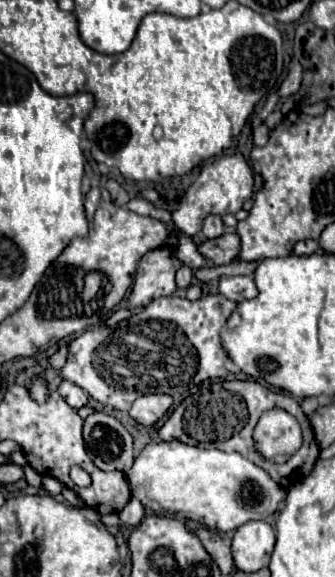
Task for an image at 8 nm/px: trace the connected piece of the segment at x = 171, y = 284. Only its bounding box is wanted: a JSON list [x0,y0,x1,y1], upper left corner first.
[128,246,182,308]

